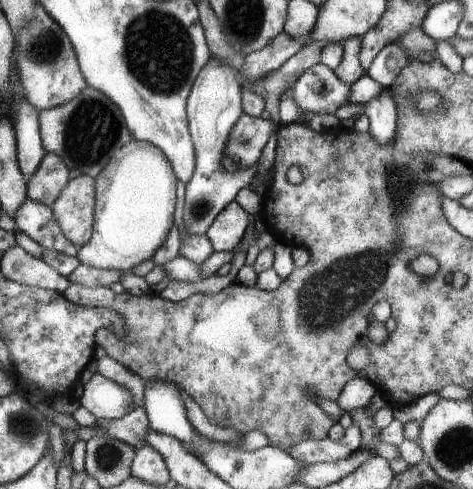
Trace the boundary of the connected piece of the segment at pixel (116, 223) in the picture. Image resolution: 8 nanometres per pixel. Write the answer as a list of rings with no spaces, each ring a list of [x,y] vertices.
[[[134,138],[110,160],[95,178],[95,222],[91,239],[79,247],[76,258],[84,265],[97,269],[130,271],[143,260],[151,259],[175,224],[175,206],[178,203],[179,177],[163,149],[148,141]]]

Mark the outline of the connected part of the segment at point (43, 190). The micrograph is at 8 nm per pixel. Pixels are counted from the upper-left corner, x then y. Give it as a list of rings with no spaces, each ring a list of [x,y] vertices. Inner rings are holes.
[[[54,153],[44,155],[39,167],[27,179],[27,196],[44,206],[52,207],[70,182],[70,169]]]

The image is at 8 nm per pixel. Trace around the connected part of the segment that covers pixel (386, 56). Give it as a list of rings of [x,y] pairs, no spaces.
[[[387,43],[387,46],[376,56],[367,75],[379,83],[389,85],[396,80],[400,71],[412,60],[396,43]]]

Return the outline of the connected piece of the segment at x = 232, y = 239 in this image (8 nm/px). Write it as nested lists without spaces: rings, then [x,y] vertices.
[[[235,200],[224,207],[206,232],[216,251],[224,252],[238,247],[250,222],[248,215]]]

